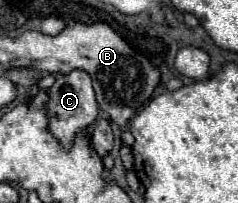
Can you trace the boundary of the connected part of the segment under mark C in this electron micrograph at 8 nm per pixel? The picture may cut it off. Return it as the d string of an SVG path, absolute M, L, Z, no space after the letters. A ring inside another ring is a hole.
M71 71L67 75L57 75L55 83L47 89L49 101L45 103L45 111L49 113L49 131L55 139L59 139L65 151L71 149L79 131L85 131L99 113L99 105L95 101L95 91L91 85L91 77L85 71Z

